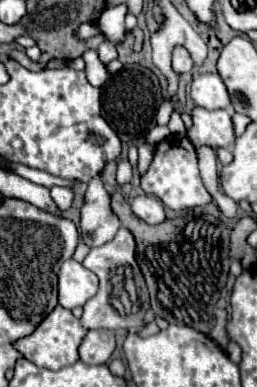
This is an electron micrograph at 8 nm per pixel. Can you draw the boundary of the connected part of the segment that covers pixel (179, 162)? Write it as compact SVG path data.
M170 135L168 139L160 141L154 151L154 159L150 169L142 175L142 189L146 195L158 197L166 207L172 211L182 209L194 209L208 205L212 201L212 195L206 191L204 181L198 171L198 159L196 159L196 147L190 143L186 135Z

